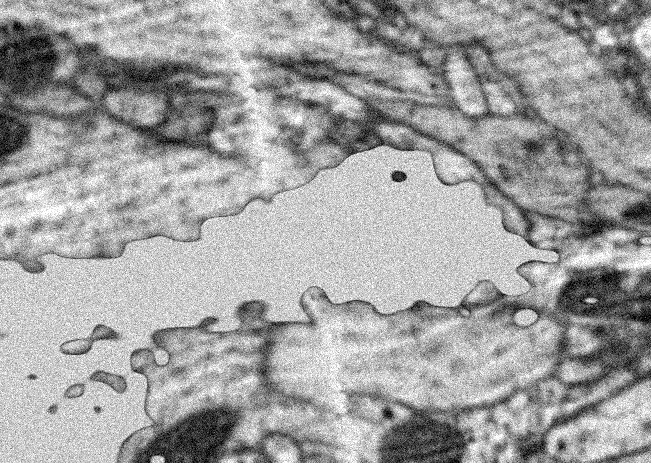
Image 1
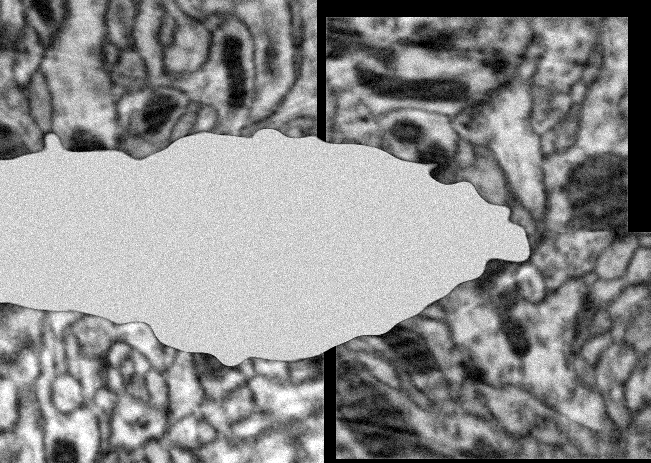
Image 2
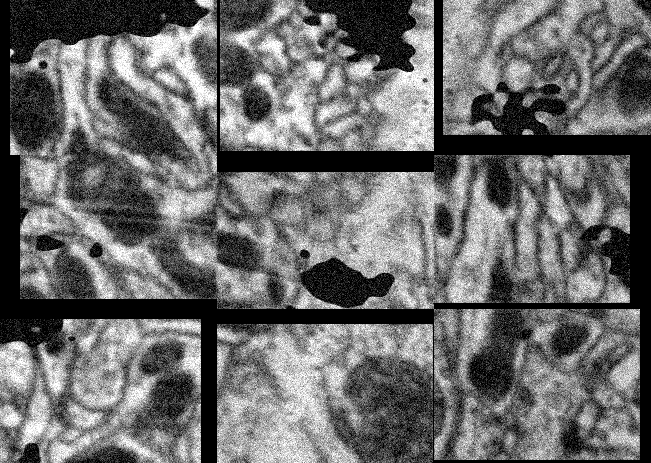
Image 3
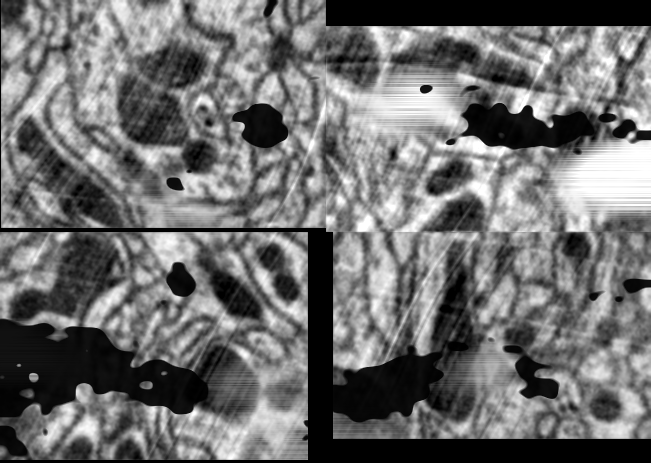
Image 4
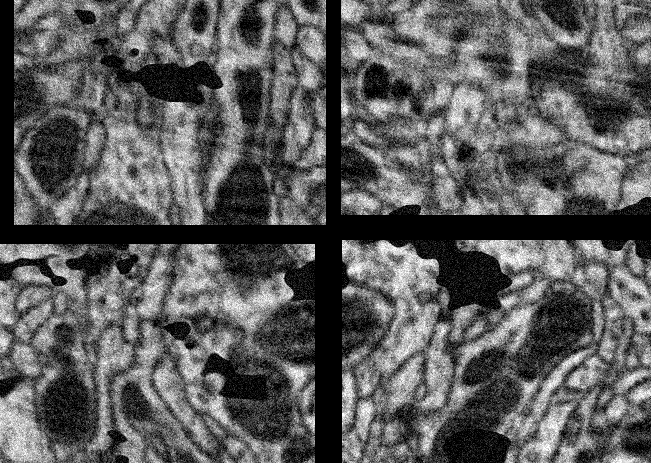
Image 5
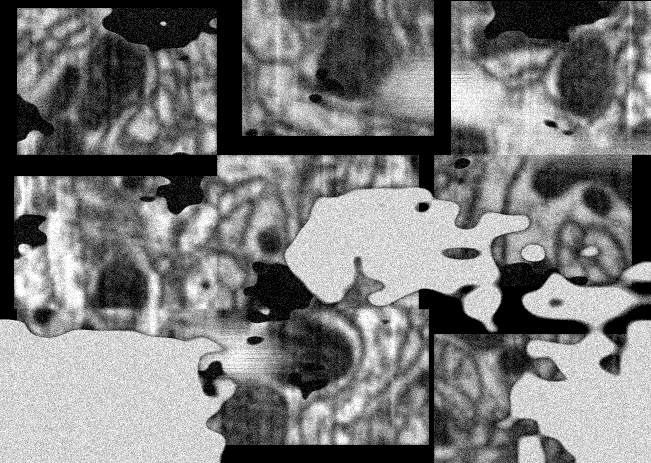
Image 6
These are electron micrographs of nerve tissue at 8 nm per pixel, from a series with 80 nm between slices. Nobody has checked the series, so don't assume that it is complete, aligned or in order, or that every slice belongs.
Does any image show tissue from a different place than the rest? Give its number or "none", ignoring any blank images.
1

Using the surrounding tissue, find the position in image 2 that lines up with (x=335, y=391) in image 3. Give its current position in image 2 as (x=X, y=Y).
(x=554, y=187)

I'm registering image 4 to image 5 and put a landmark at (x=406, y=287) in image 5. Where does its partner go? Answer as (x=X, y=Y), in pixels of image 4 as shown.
(x=243, y=22)

